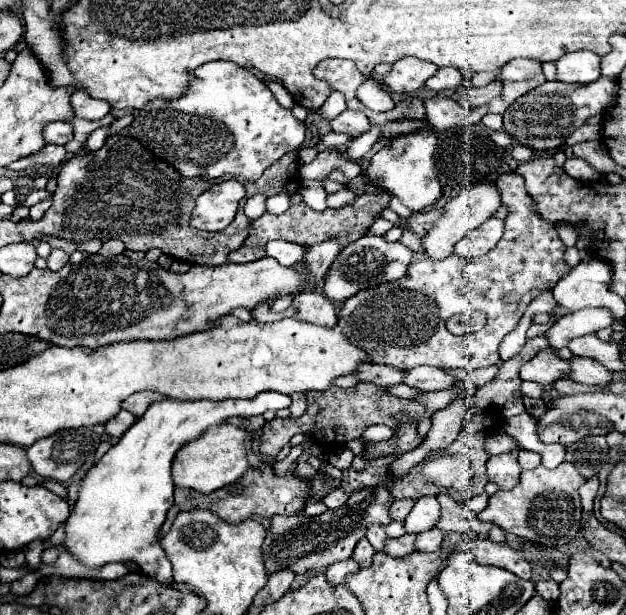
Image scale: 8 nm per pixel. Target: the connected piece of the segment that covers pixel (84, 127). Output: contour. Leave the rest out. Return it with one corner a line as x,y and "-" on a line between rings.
107,114
107,116
103,116
101,120
95,120
95,122
91,122
91,120
83,120
83,118
79,118
79,116
73,116
69,122
73,124
75,136
73,136
73,140
71,140
65,148
67,148
67,152
75,154
75,152
85,144
87,136
89,136
95,128
99,128
99,126
109,126
109,124
113,122
113,116

